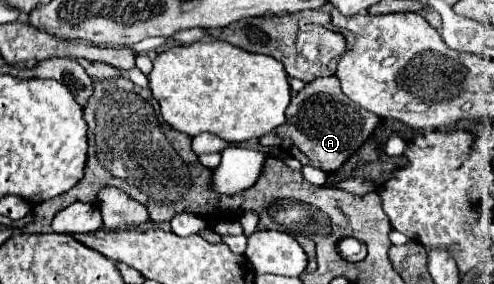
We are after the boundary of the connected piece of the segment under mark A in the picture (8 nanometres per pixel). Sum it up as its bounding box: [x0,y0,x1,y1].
[261,76,381,172]

